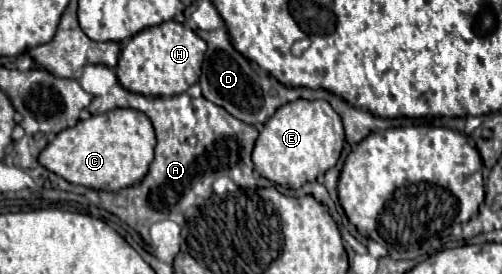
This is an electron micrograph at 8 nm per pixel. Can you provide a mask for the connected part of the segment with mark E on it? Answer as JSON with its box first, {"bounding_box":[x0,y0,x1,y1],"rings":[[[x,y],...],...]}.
{"bounding_box":[253,100,345,188],"rings":[[[295,100],[283,104],[263,126],[255,148],[253,166],[267,180],[285,186],[301,188],[305,182],[315,180],[333,168],[341,156],[345,144],[345,132],[339,114],[327,100]]]}

